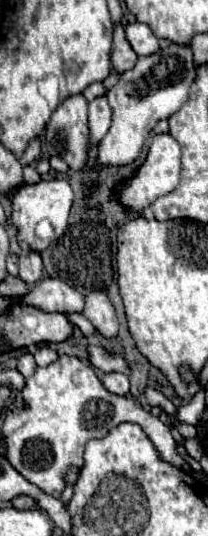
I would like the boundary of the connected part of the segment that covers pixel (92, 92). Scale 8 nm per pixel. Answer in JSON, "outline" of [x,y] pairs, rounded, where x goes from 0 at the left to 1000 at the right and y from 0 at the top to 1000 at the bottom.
{"outline":[[[452,153],[452,157],[433,157],[394,175],[404,175],[404,183],[413,183],[423,190],[442,190],[452,183],[500,179],[500,175],[510,175],[510,164],[500,164],[500,157],[490,157],[490,153]]]}

